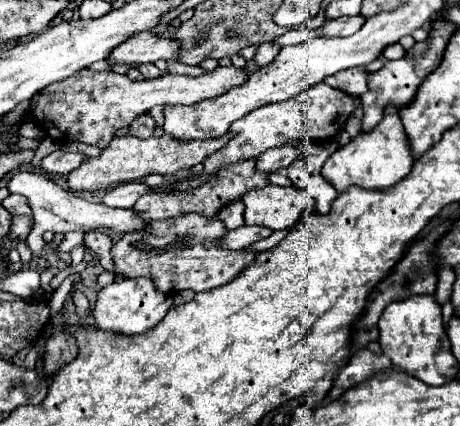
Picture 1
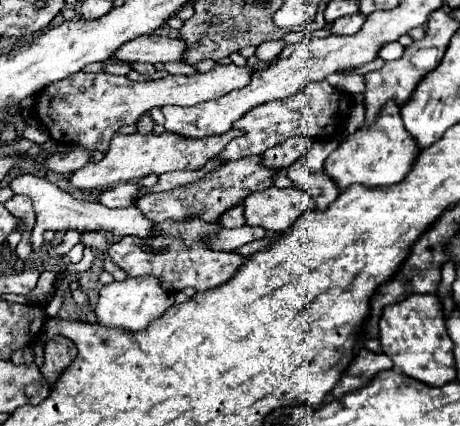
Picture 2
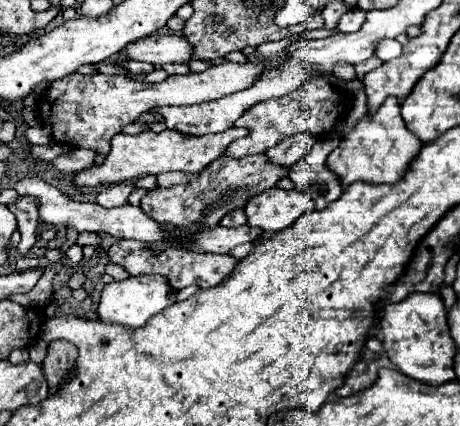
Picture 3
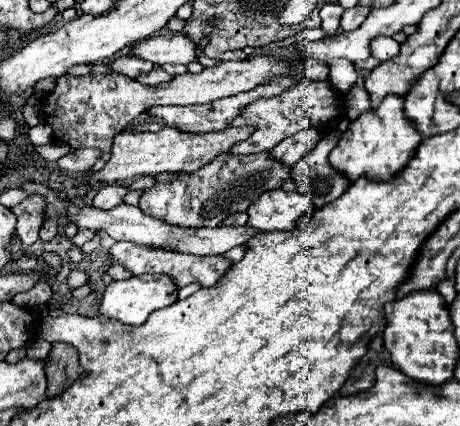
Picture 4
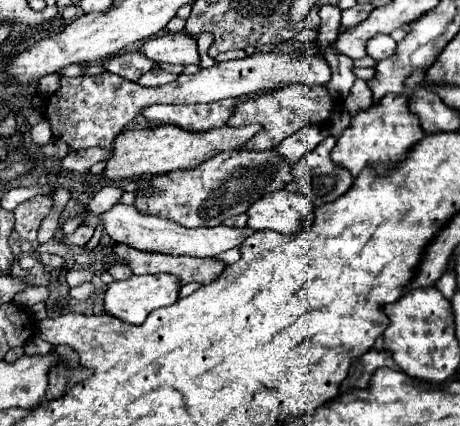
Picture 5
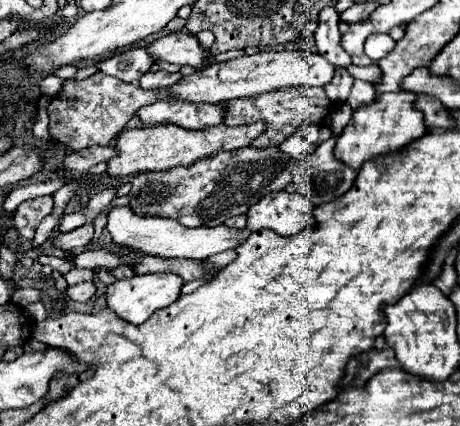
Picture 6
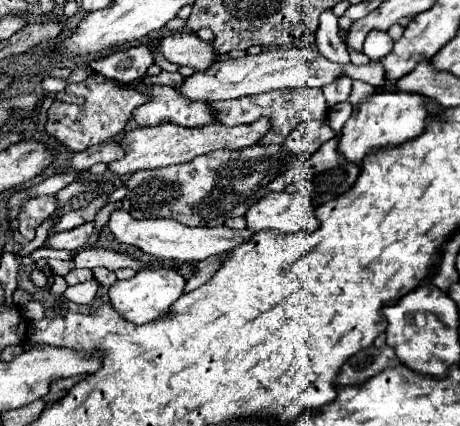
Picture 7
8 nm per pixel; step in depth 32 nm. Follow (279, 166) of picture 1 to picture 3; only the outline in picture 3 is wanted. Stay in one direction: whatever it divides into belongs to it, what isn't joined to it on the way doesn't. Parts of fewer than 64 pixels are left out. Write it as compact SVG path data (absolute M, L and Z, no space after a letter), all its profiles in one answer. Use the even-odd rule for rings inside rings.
M300 134L300 136L292 136L288 140L284 140L280 146L274 146L272 150L266 152L268 162L276 164L276 166L292 166L296 160L300 160L308 148L314 144L314 136L308 134Z

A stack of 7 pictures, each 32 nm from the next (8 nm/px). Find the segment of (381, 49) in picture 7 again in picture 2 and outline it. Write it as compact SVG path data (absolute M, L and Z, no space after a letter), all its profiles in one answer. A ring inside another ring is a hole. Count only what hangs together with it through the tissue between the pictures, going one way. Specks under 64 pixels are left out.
M400 42L384 44L384 48L380 50L380 58L382 60L394 60L394 58L400 58L402 54L404 54L404 48L400 46Z

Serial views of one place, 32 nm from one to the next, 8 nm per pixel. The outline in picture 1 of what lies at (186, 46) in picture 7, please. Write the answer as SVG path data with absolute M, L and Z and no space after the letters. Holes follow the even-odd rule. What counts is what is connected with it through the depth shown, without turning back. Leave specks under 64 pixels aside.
M136 32L122 44L118 44L110 56L106 58L110 64L144 64L144 62L156 62L160 58L172 60L176 58L178 44L174 40L166 40L164 36L158 36L154 32Z

